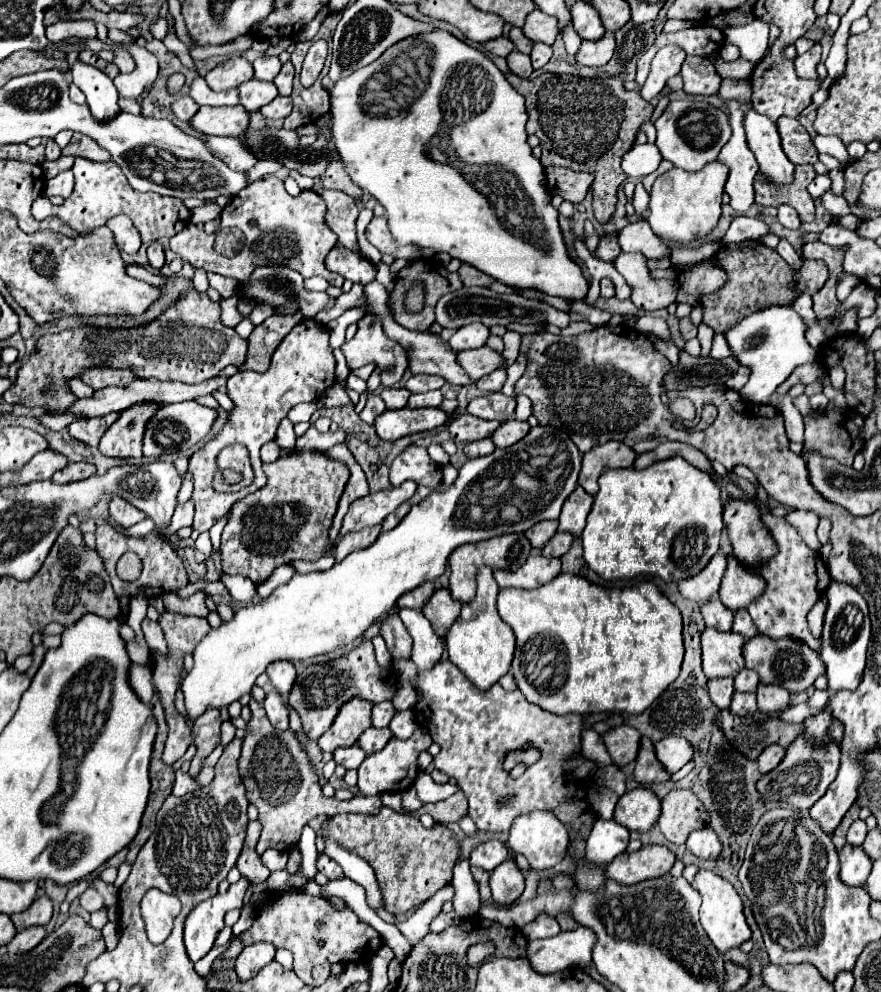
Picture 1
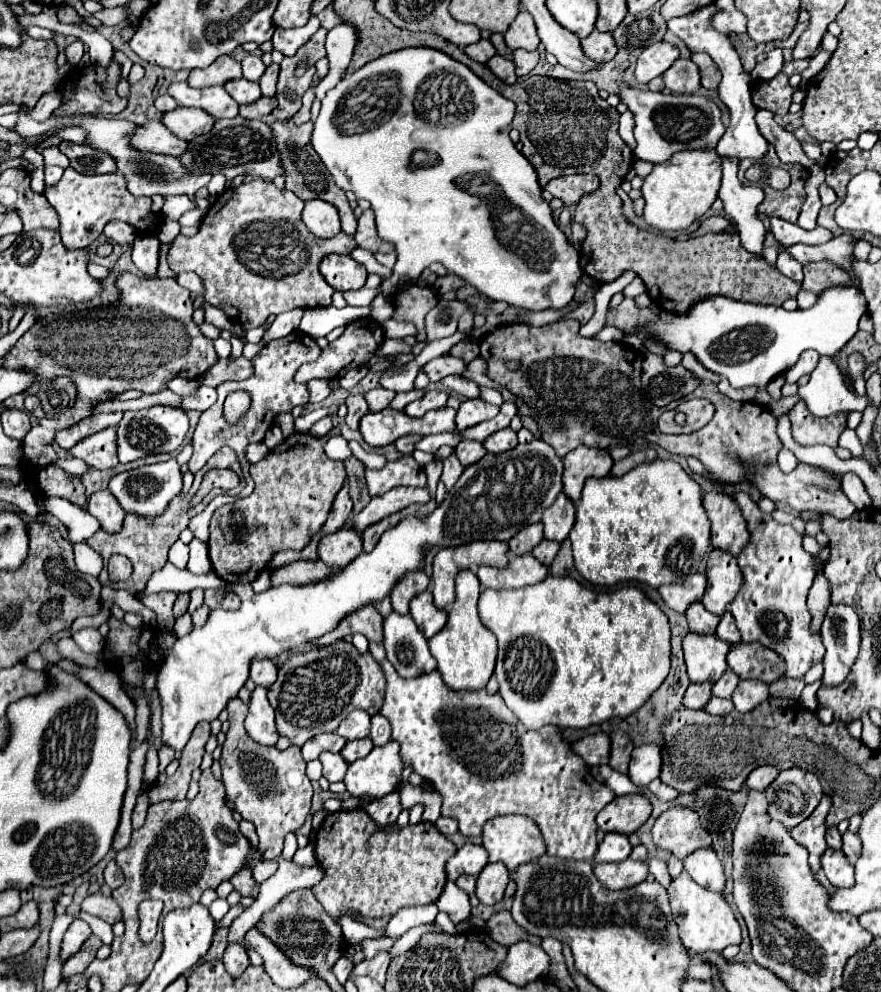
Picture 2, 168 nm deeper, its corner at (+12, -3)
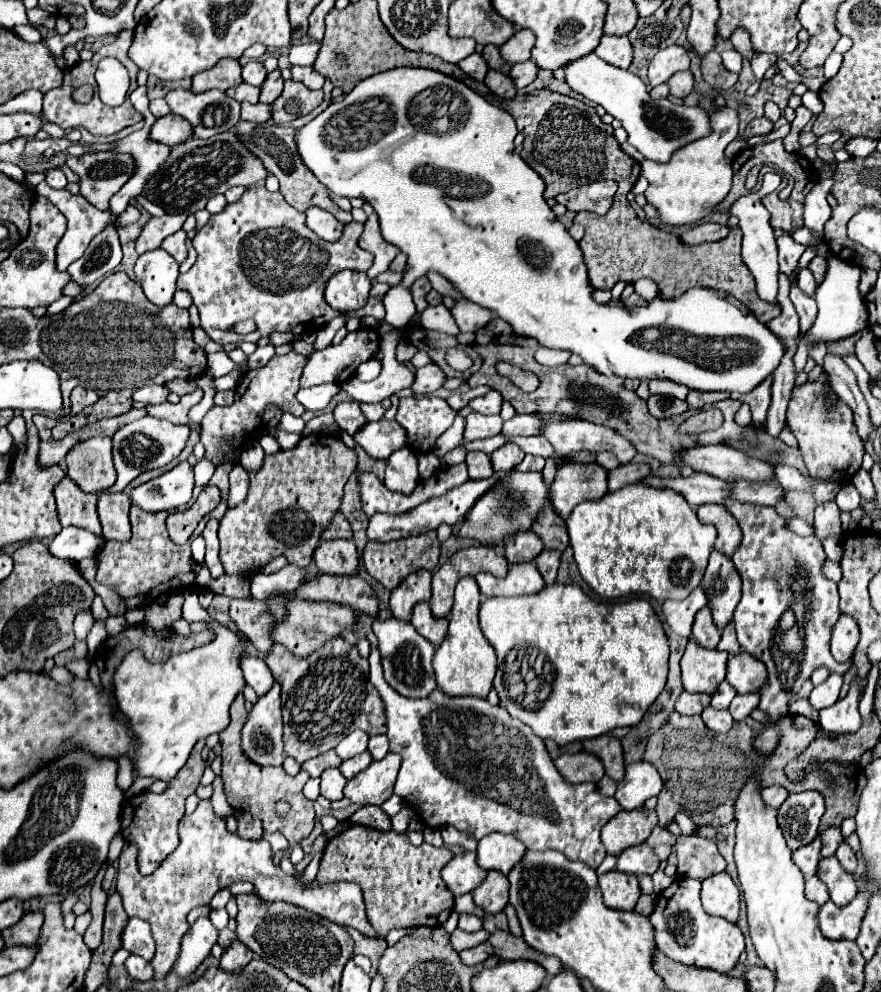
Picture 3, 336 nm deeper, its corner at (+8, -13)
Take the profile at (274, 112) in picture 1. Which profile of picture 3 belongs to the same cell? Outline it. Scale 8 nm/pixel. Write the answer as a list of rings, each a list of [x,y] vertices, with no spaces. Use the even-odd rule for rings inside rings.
[[[244,101],[242,103],[242,121],[254,121],[254,123],[266,123],[270,119],[270,105],[264,105],[264,103],[248,103]]]

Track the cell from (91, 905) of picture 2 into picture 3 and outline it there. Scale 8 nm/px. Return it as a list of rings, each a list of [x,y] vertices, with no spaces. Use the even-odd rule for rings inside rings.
[[[132,917],[122,933],[122,947],[134,955],[140,955],[146,961],[152,961],[156,953],[156,943],[152,939],[150,925],[138,917]]]

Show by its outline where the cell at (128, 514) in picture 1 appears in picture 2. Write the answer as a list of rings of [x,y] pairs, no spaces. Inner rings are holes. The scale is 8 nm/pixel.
[[[108,489],[92,493],[92,497],[88,501],[88,511],[100,521],[104,531],[118,533],[122,529],[124,509],[120,507],[120,503],[116,503],[116,497],[110,495]]]

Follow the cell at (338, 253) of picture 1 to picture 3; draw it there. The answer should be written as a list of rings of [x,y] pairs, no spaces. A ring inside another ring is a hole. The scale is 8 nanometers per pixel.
[[[340,271],[334,277],[330,277],[326,285],[326,303],[340,313],[362,309],[368,301],[370,287],[372,283],[366,273]]]

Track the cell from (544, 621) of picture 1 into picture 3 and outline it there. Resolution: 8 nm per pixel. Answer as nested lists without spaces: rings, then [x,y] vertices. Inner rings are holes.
[[[554,583],[550,587],[544,587],[536,595],[520,595],[520,597],[490,597],[480,605],[480,629],[484,637],[490,641],[490,645],[496,651],[498,657],[498,667],[496,667],[496,677],[494,677],[494,689],[498,691],[500,705],[506,707],[506,711],[512,717],[518,717],[522,723],[530,725],[532,731],[540,739],[552,739],[558,745],[566,745],[572,741],[586,741],[592,737],[600,737],[604,733],[610,733],[616,727],[632,727],[640,723],[644,713],[648,711],[648,705],[656,701],[658,693],[666,685],[666,675],[668,675],[668,639],[662,629],[660,619],[656,617],[652,605],[644,599],[632,599],[626,603],[596,603],[592,601],[578,585],[562,585]]]

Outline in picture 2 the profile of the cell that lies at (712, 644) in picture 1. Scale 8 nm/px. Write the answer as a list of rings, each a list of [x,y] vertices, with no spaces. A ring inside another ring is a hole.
[[[688,633],[684,637],[684,659],[688,667],[688,677],[692,683],[716,683],[720,675],[728,669],[726,655],[730,643],[716,639],[716,635],[700,635]]]

